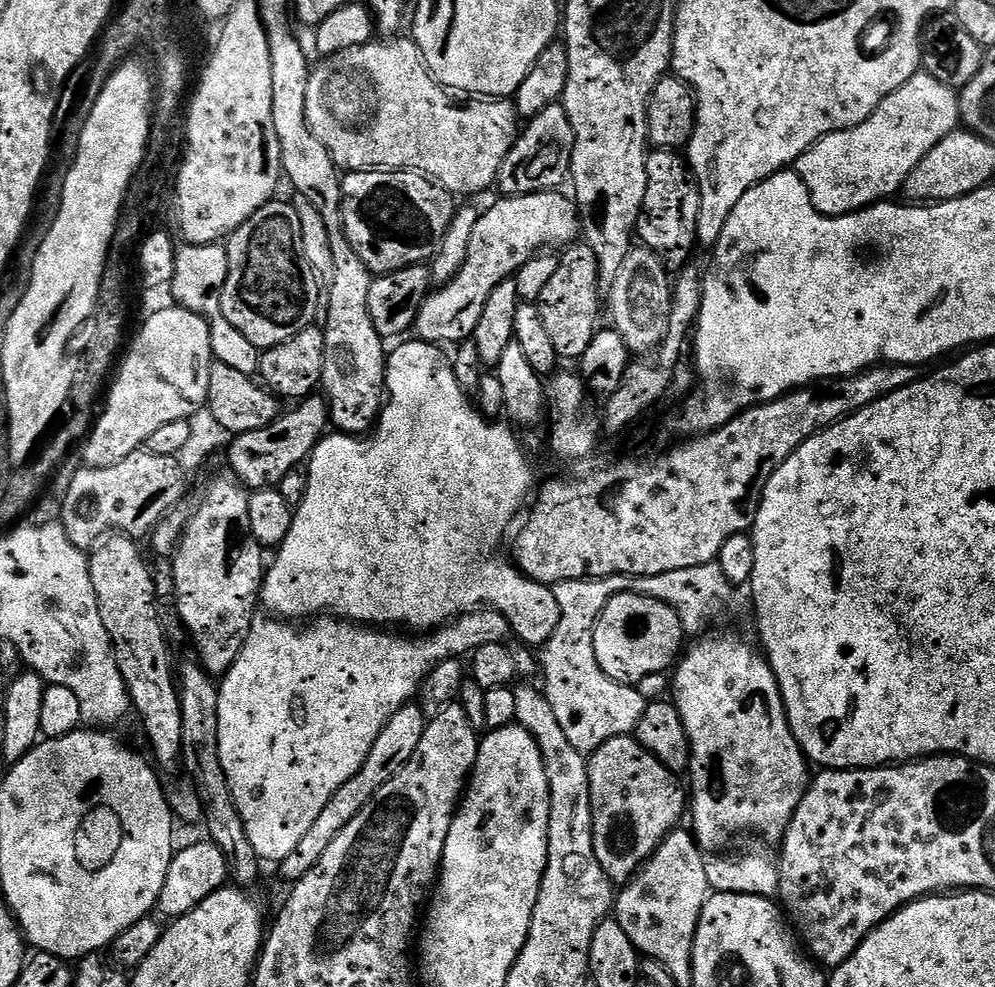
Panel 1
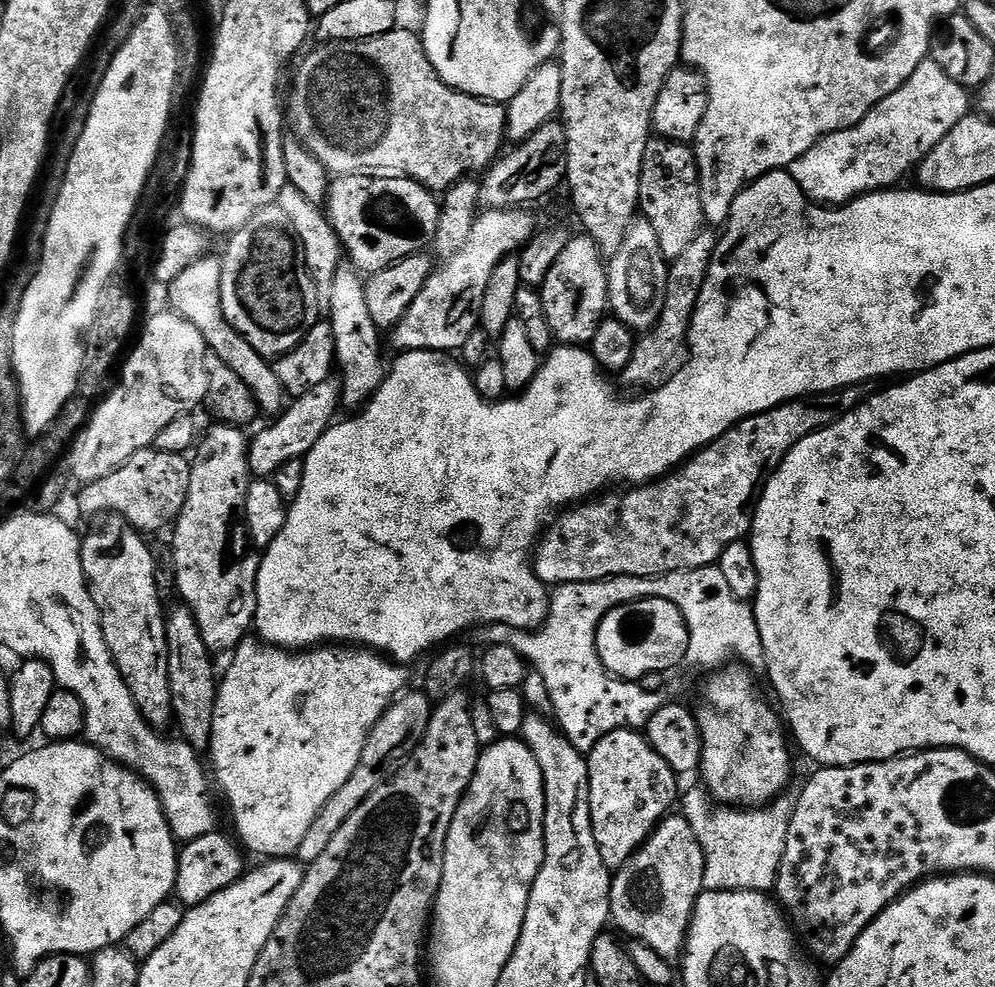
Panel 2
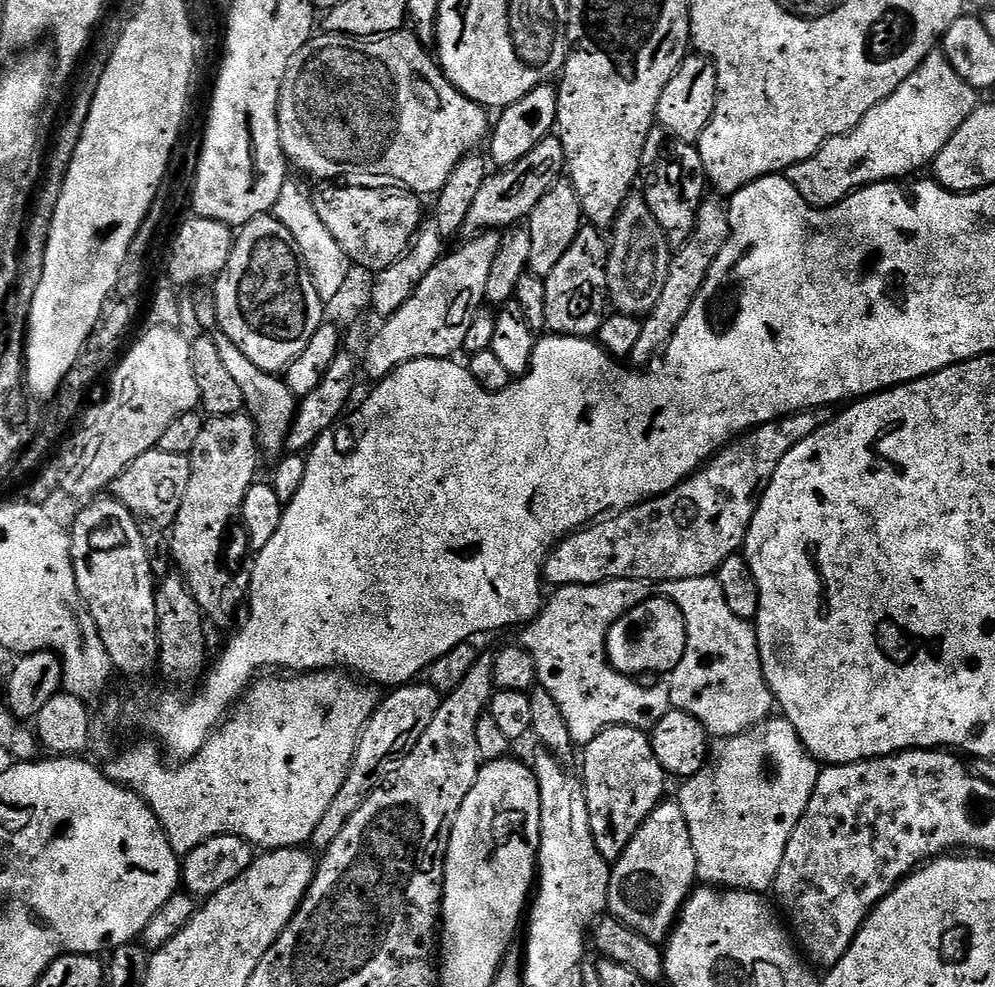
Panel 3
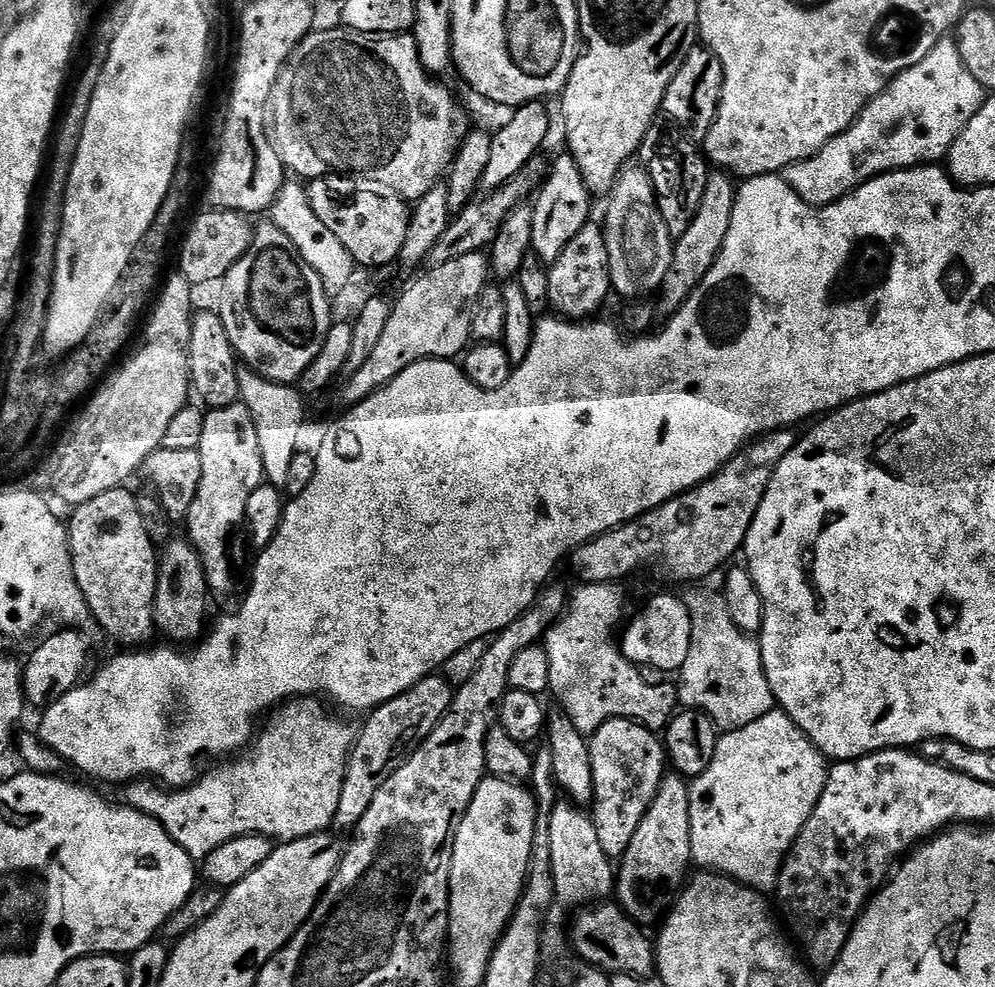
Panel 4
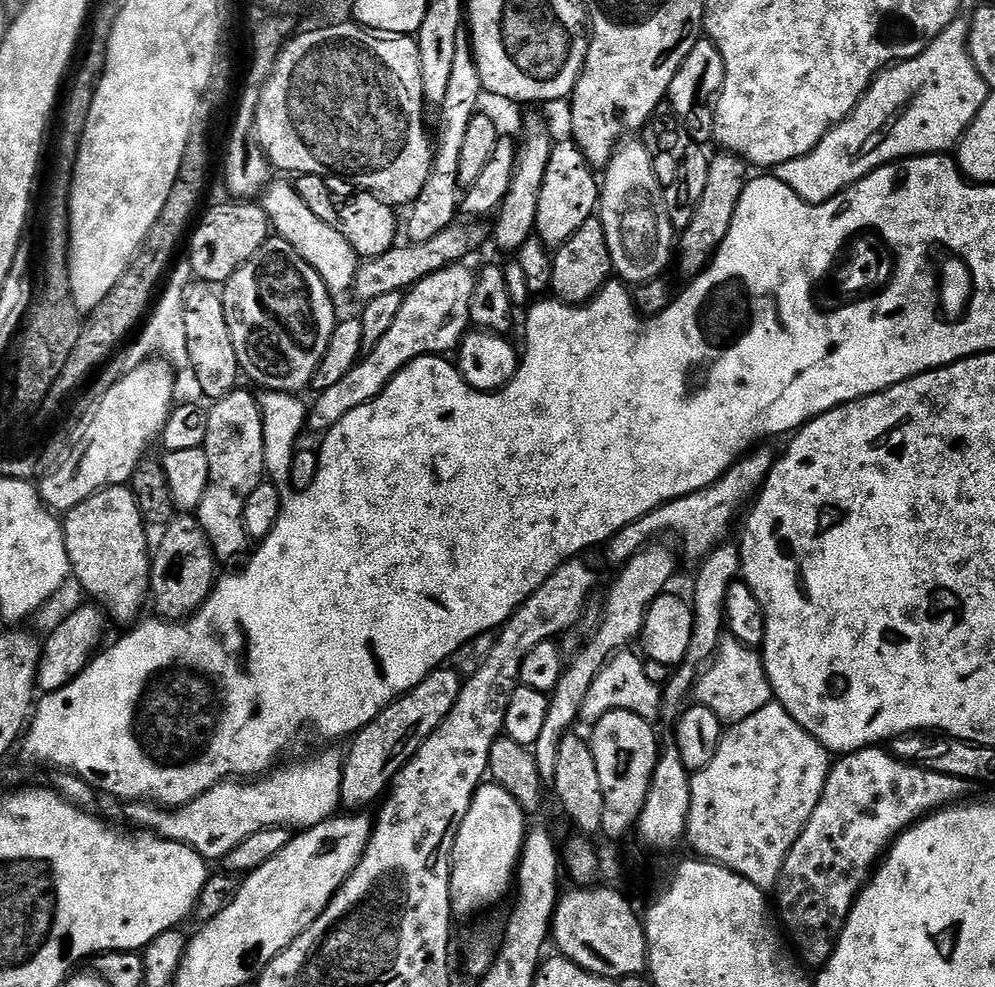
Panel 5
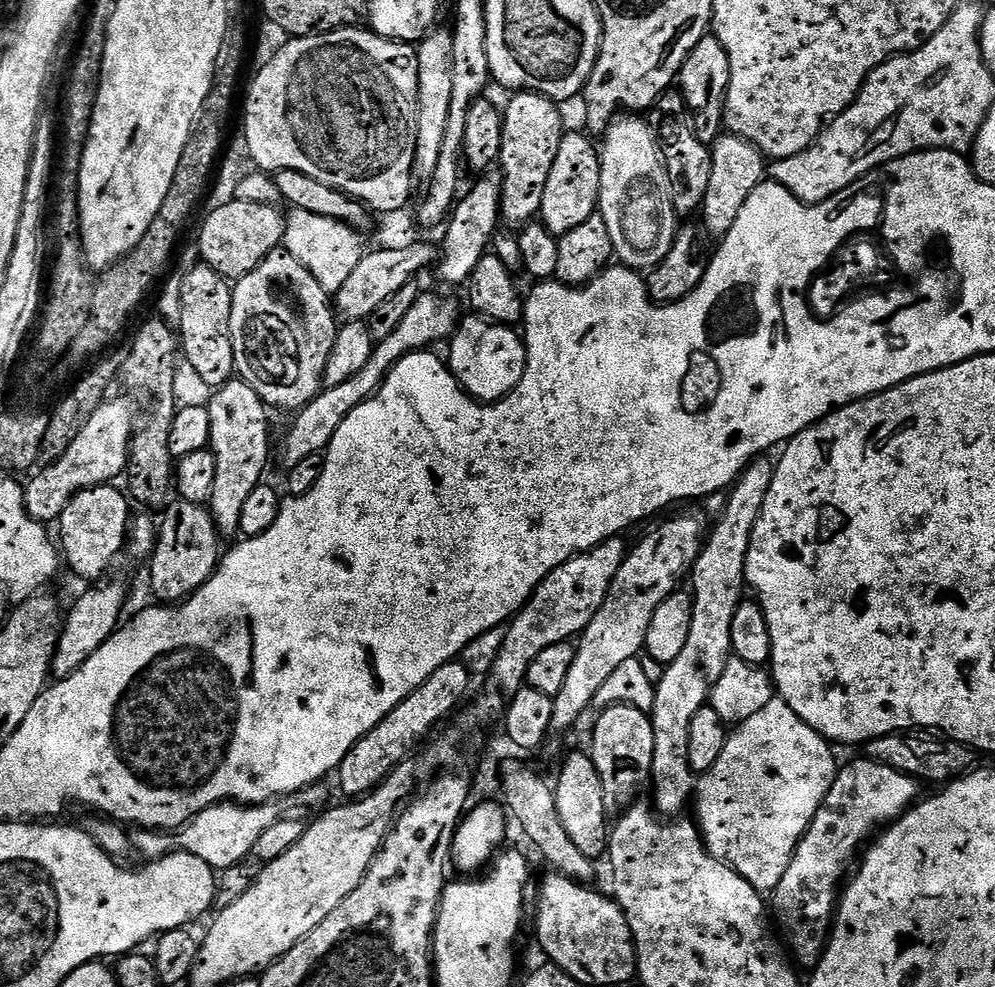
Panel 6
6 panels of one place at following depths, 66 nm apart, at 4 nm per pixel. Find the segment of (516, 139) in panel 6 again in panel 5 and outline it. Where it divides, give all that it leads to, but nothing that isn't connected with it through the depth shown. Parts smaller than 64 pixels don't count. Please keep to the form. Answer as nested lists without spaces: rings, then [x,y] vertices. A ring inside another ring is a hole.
[[[532,116],[524,124],[524,141],[520,140],[516,150],[516,167],[513,170],[513,178],[510,182],[509,193],[500,204],[499,212],[495,213],[496,225],[491,225],[490,236],[502,251],[514,254],[522,246],[522,242],[533,239],[536,231],[536,219],[538,218],[538,194],[542,194],[542,178],[546,178],[546,166],[550,166],[550,154],[552,153],[553,137],[548,137],[548,128],[540,116]]]

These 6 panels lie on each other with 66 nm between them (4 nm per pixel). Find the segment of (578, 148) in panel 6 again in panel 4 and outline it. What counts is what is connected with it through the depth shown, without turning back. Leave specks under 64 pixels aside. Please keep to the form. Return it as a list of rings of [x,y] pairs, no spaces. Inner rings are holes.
[[[561,154],[555,161],[551,161],[548,175],[544,178],[544,183],[540,185],[535,193],[532,210],[532,250],[534,255],[546,265],[555,264],[557,258],[570,246],[570,241],[582,226],[590,222],[588,216],[592,212],[594,197],[589,192],[586,182],[582,178],[582,170],[578,170],[578,162],[567,154]]]

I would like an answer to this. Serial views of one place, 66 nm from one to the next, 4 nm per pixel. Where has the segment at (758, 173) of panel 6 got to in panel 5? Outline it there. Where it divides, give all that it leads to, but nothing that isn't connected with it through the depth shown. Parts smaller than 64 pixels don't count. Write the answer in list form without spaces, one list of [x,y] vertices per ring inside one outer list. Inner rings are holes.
[[[721,151],[719,155],[713,155],[709,159],[706,190],[702,190],[702,202],[698,202],[698,210],[694,210],[690,226],[686,226],[678,236],[678,264],[680,260],[680,272],[688,276],[687,278],[699,276],[712,263],[726,234],[730,234],[730,222],[734,222],[734,210],[738,210],[738,198],[742,198],[742,190],[750,179],[748,173],[750,168],[743,156],[734,156],[726,151]]]

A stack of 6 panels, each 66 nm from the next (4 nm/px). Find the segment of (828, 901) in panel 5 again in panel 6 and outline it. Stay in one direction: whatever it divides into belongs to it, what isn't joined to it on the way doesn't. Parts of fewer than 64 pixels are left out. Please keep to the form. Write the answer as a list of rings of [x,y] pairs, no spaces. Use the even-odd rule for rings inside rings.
[[[859,759],[850,761],[845,768],[843,765],[837,771],[818,814],[814,814],[804,837],[798,842],[790,866],[786,866],[786,874],[782,874],[782,882],[778,882],[776,891],[770,896],[775,923],[776,920],[780,923],[785,936],[783,939],[786,944],[788,939],[787,947],[790,952],[792,947],[791,955],[794,960],[796,955],[795,963],[801,969],[815,968],[828,947],[842,885],[853,871],[858,853],[869,843],[877,829],[899,820],[921,795],[921,785],[916,777],[879,764],[877,760]]]

